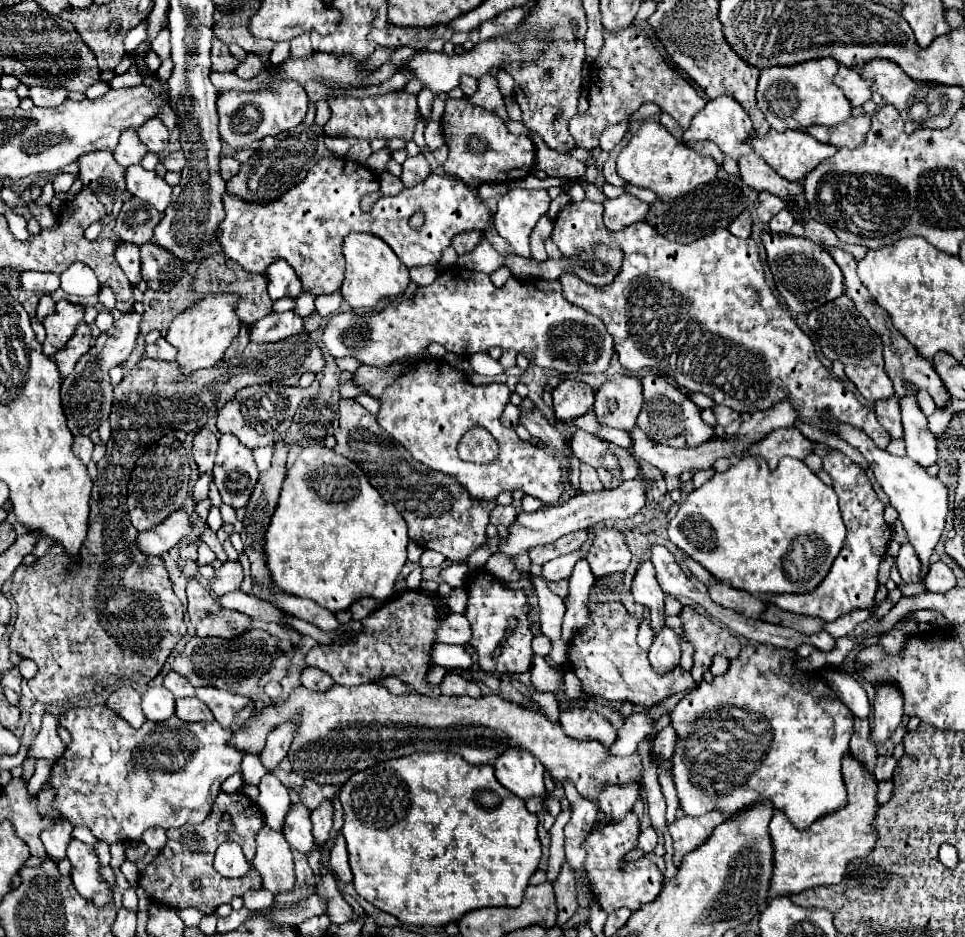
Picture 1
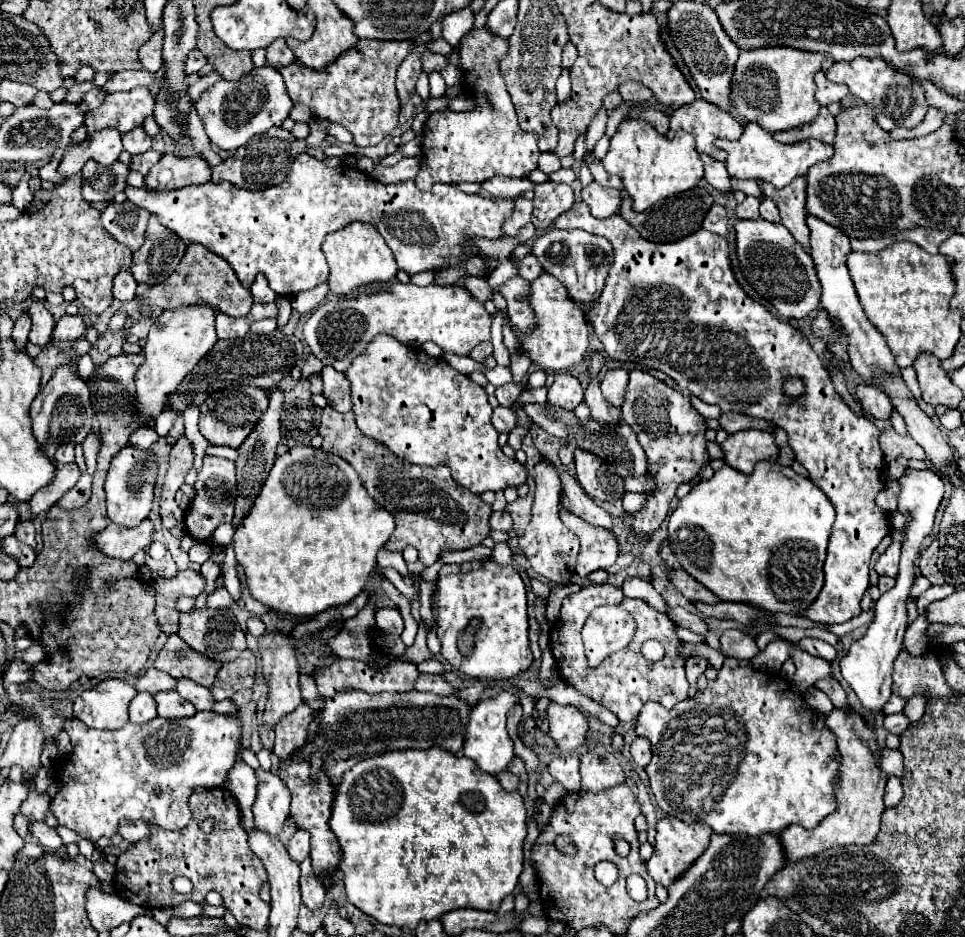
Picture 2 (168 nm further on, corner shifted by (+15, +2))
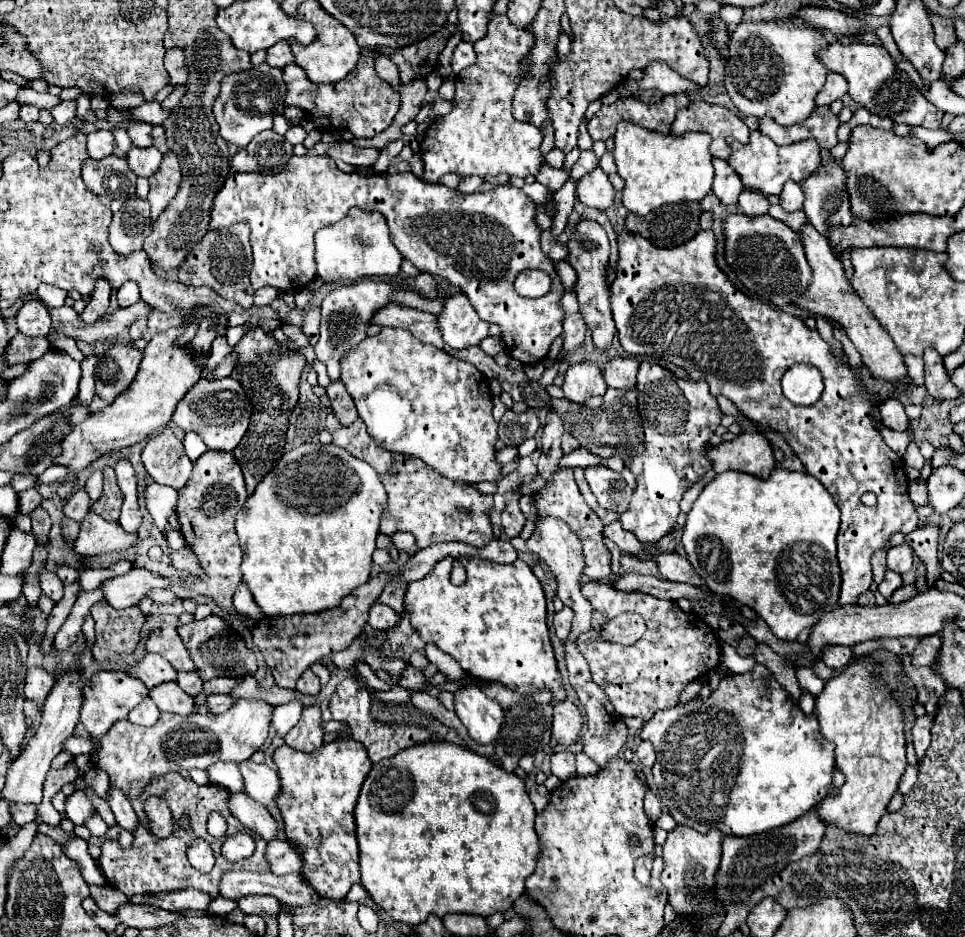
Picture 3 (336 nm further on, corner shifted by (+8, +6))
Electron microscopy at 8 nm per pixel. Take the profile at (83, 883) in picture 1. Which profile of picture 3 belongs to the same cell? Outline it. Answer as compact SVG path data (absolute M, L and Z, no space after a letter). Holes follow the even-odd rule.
M13 804L11 818L15 824L25 826L29 822L35 822L35 810L37 810L35 804Z

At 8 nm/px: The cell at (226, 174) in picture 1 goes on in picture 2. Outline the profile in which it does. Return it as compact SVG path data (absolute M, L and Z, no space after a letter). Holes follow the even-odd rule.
M164 154L160 162L146 174L144 182L148 188L180 188L186 184L200 184L210 180L210 166L200 156L192 158L176 158L172 154Z

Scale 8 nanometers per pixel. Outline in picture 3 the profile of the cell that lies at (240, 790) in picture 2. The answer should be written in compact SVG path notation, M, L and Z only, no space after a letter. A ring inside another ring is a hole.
M217 762L211 768L207 768L209 784L221 786L229 792L241 792L243 790L243 778L239 776L237 764L231 762Z

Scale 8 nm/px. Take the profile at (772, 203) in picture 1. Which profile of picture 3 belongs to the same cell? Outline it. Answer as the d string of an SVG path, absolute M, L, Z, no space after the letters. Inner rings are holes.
M743 190L739 196L739 210L747 216L763 216L769 210L769 200L759 196L757 192L747 192Z

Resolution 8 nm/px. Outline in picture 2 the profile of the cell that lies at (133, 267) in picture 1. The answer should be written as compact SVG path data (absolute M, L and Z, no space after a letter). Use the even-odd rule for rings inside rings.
M118 272L114 278L114 298L116 300L130 300L136 296L136 280L130 272Z

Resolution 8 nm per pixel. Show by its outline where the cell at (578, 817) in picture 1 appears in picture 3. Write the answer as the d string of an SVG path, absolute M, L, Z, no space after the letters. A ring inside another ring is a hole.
M583 752L575 754L576 759L576 772L579 776L591 776L591 774L597 774L599 772L599 766L587 758Z

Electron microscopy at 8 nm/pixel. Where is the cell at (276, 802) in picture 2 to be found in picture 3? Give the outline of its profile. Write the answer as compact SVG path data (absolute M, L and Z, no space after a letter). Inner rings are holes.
M253 760L239 762L239 772L243 776L245 792L263 806L275 804L275 796L279 794L279 776L267 764L257 764Z

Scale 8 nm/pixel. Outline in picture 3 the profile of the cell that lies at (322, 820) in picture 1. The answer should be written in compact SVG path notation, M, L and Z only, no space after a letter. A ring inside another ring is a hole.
M285 838L271 840L265 848L265 858L267 858L269 870L275 876L285 876L285 874L291 874L291 872L299 872L301 862L303 862L303 858L297 856L295 846L291 846L289 840L285 840Z

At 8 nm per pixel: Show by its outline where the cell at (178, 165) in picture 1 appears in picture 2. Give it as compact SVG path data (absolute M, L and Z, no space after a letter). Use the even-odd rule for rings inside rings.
M148 150L148 152L144 152L144 154L136 154L136 156L132 156L132 164L130 164L130 168L132 170L138 170L140 174L148 174L148 170L158 162L162 158L162 154L160 152L156 152L156 150Z

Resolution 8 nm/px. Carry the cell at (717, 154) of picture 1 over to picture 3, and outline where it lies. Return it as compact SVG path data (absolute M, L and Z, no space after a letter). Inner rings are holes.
M713 160L715 166L715 182L713 182L713 194L725 204L737 204L737 198L743 190L741 178L737 176L737 172L727 164L727 160Z

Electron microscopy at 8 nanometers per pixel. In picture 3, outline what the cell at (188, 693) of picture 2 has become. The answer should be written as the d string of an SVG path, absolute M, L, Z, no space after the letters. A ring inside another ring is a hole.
M177 672L177 684L189 696L197 696L203 690L203 680L199 680L197 672Z

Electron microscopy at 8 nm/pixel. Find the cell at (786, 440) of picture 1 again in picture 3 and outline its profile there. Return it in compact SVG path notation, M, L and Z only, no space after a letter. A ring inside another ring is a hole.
M739 434L731 442L723 442L707 452L715 472L737 470L765 480L775 468L771 444L763 434Z

